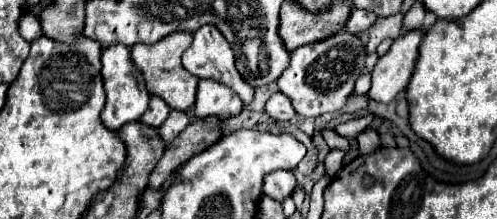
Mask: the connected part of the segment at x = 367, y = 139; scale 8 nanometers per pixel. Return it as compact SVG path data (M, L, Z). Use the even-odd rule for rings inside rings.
M361 132L357 136L357 142L359 142L359 154L363 154L363 156L371 154L371 150L377 150L381 146L377 132Z

